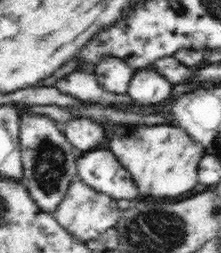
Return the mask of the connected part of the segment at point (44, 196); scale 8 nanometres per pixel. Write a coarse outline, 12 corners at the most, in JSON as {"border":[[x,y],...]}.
{"border":[[22,108],[20,150],[30,197],[53,213],[79,158],[63,128]]}

